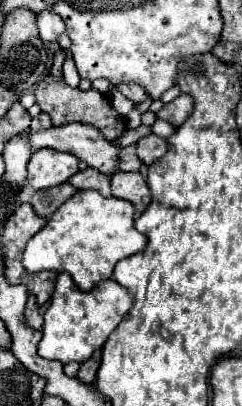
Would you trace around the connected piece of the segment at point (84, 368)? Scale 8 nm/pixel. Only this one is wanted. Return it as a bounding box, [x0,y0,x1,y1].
[77,350,101,384]

